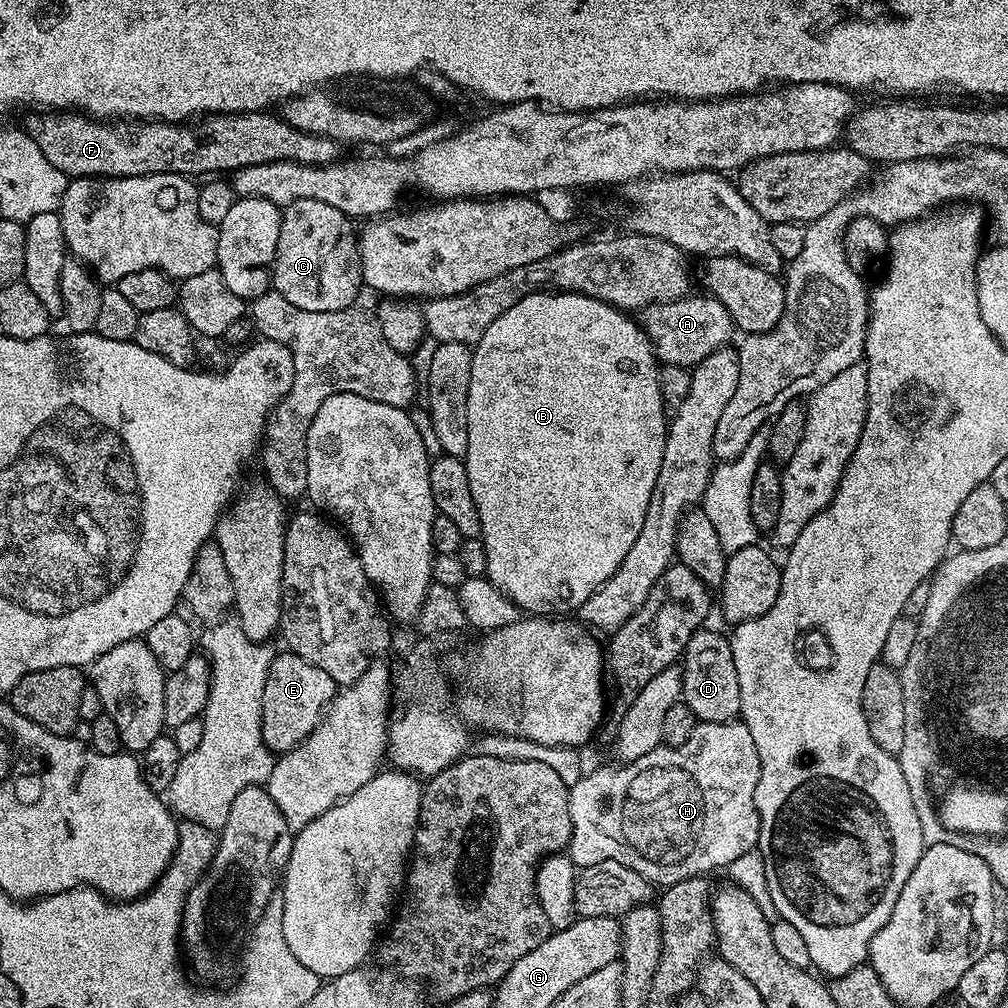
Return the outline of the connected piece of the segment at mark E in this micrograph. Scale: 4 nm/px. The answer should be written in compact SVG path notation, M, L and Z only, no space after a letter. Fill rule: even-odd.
M287 650L273 655L266 674L266 690L262 690L262 736L274 754L294 750L318 726L324 709L331 704L338 686L326 670L318 670L306 658Z

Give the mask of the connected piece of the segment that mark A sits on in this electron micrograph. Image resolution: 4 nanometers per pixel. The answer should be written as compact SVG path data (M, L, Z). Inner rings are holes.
M689 294L683 300L662 302L646 306L638 316L638 323L652 343L652 350L661 365L673 364L689 370L695 368L702 358L714 354L719 348L729 347L728 340L734 333L734 325L726 306L714 297Z

